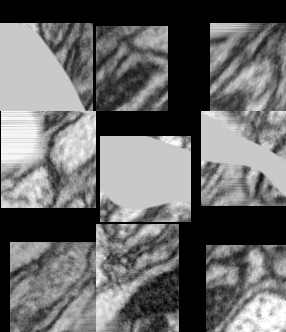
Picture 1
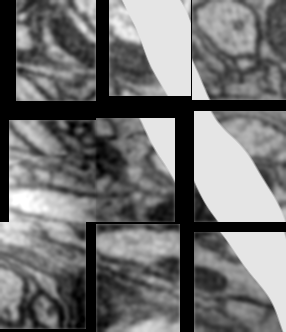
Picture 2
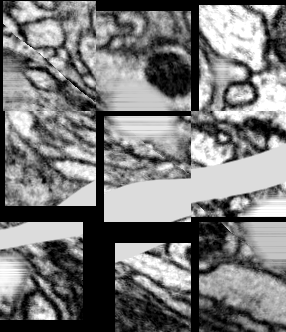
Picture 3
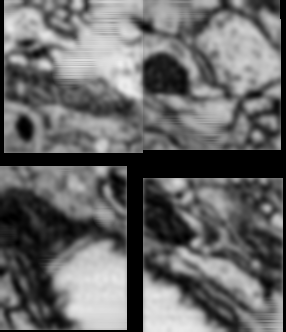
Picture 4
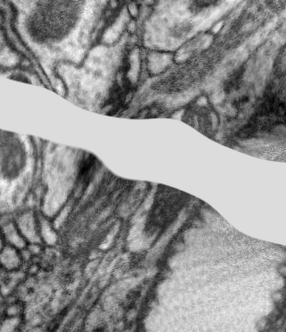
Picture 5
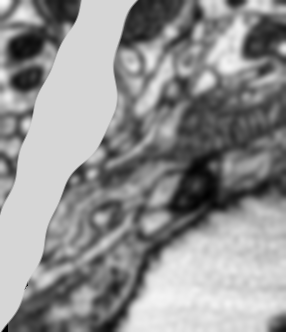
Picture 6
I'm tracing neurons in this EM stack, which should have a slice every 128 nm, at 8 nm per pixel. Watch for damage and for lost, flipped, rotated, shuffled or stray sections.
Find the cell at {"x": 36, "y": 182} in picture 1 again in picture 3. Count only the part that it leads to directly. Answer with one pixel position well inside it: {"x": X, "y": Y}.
{"x": 146, "y": 263}

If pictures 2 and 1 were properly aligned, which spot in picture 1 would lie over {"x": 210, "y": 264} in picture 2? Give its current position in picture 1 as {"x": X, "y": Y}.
{"x": 156, "y": 75}

